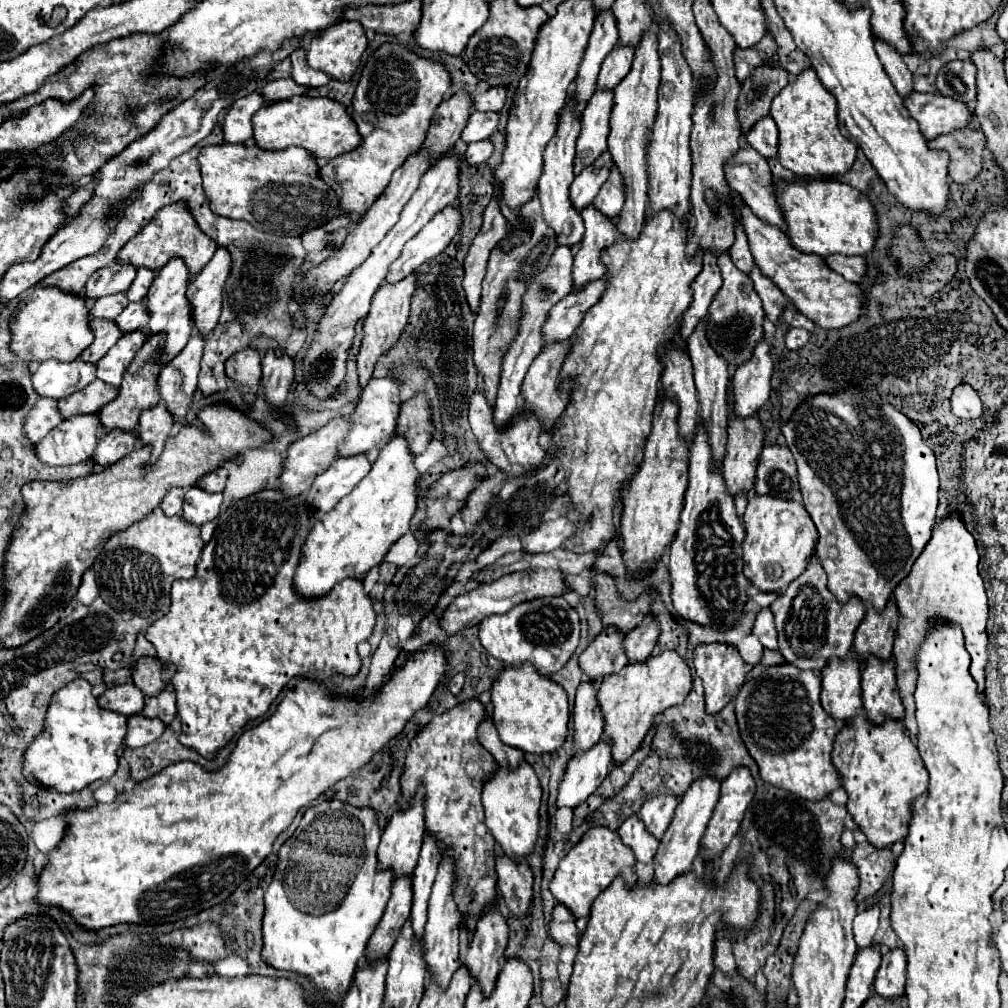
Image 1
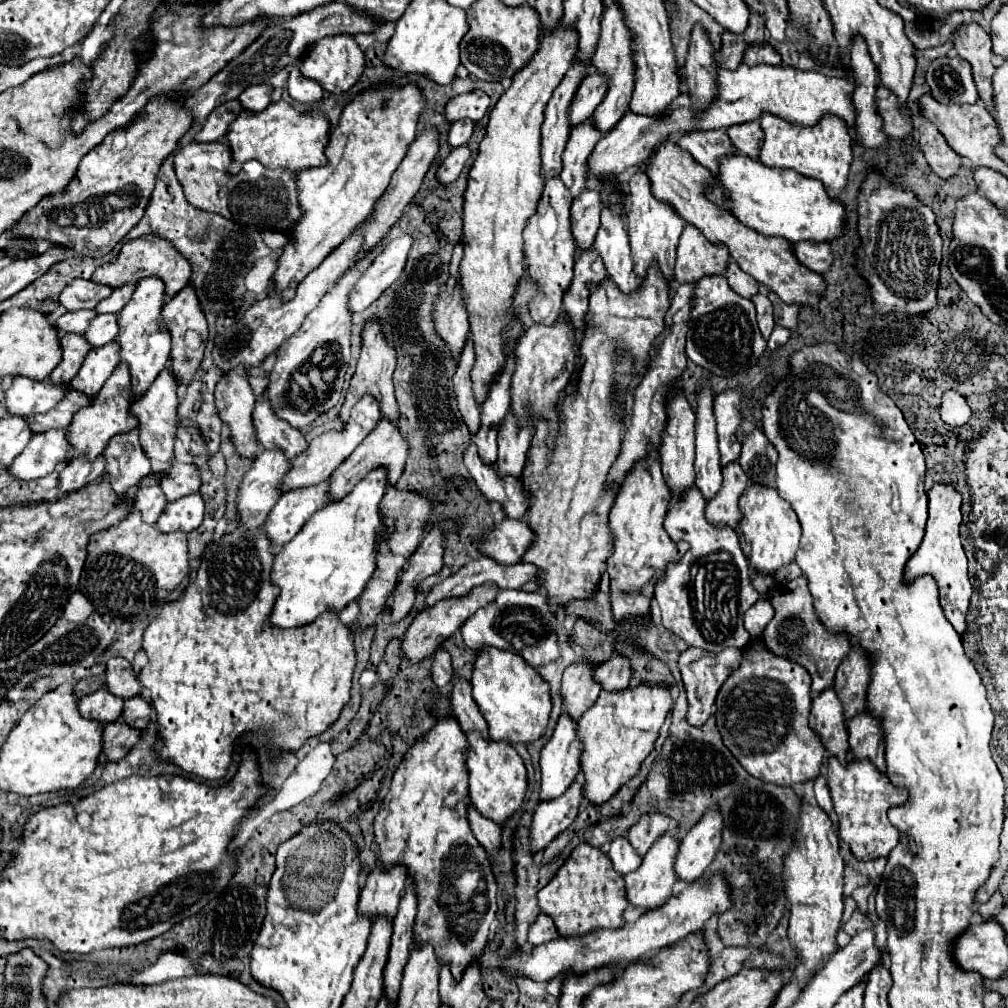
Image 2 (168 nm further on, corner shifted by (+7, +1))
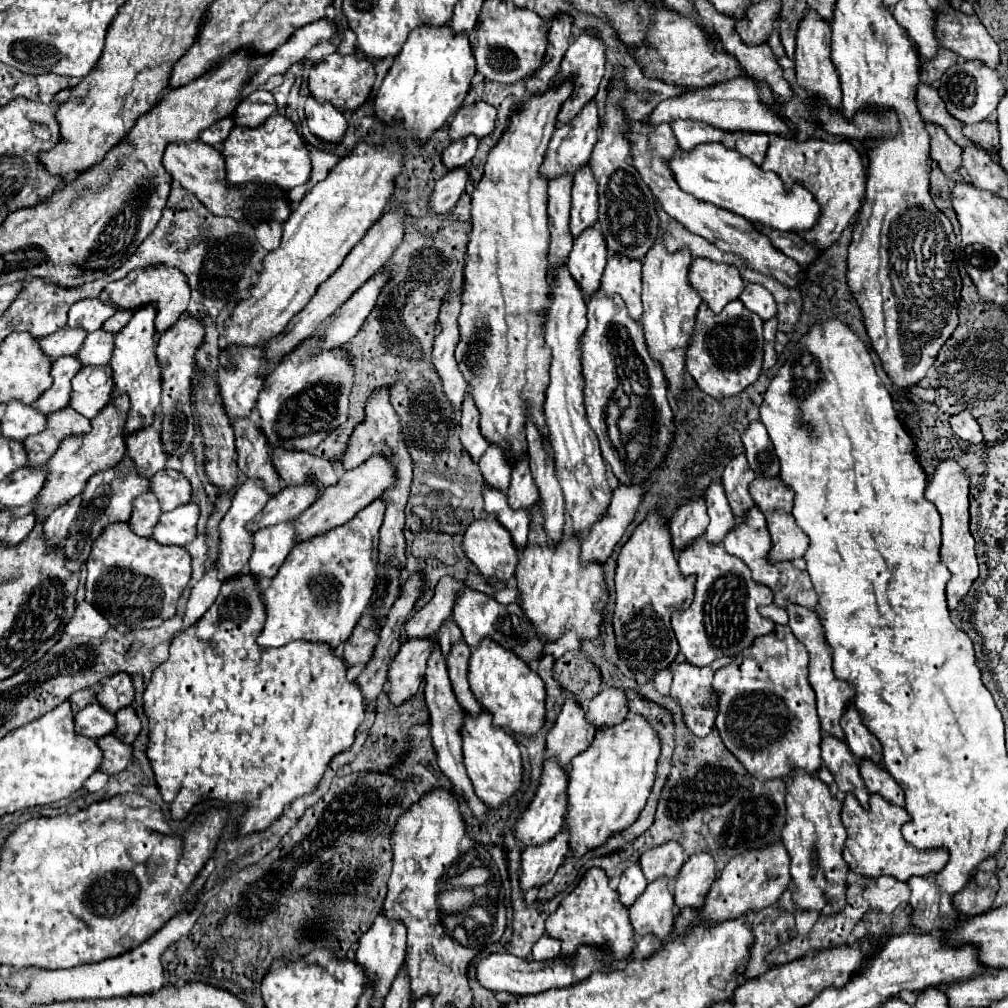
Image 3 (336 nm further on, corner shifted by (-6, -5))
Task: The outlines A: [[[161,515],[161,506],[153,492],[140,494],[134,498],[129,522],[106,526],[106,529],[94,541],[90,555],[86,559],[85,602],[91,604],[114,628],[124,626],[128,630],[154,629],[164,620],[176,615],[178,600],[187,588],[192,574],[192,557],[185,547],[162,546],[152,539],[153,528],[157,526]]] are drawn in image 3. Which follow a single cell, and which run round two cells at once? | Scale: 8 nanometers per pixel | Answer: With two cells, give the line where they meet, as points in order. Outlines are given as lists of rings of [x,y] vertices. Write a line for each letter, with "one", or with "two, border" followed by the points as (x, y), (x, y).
A: two, border (128, 523), (129, 527), (138, 535), (150, 537)

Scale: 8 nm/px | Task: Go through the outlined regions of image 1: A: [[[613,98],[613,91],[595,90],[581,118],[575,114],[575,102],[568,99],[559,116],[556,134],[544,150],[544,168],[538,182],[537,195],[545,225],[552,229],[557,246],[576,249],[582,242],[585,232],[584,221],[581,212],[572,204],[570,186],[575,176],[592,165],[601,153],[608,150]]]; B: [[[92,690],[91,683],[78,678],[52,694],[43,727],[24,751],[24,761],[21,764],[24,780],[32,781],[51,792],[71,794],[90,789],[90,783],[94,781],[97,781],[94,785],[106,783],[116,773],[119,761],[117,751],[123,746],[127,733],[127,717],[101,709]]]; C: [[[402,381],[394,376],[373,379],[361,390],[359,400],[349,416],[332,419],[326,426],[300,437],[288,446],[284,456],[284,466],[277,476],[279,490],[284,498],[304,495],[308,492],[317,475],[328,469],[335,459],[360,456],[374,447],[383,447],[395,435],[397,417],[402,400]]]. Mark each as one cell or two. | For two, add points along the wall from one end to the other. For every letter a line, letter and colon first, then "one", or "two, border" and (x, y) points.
A: two, border (581, 118), (579, 133), (575, 138), (572, 168), (575, 175)
B: one
C: two, border (349, 416), (345, 432), (336, 446), (336, 458)

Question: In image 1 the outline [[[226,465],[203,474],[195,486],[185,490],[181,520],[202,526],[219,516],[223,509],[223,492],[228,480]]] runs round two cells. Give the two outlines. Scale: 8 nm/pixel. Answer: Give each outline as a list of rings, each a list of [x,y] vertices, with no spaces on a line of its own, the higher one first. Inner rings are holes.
[[[226,465],[218,466],[217,469],[203,474],[202,478],[197,479],[195,486],[208,493],[224,492],[228,474],[229,471]]]
[[[196,486],[185,490],[181,520],[202,526],[219,516],[223,509],[223,492],[208,493]]]

